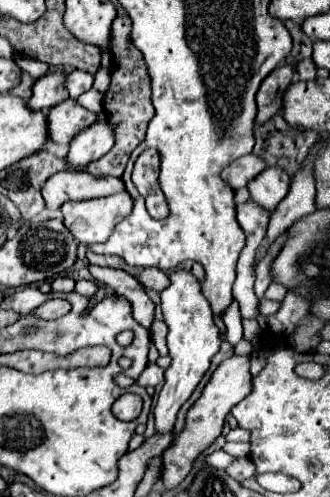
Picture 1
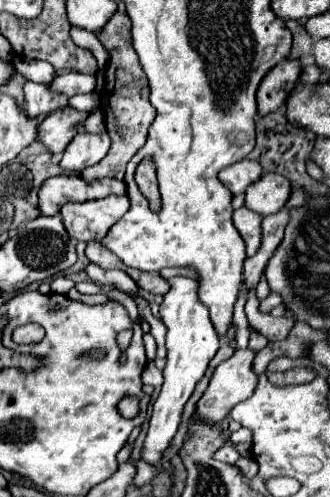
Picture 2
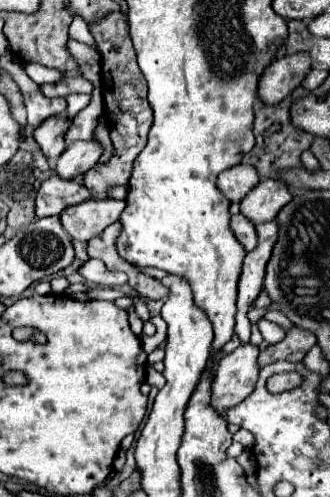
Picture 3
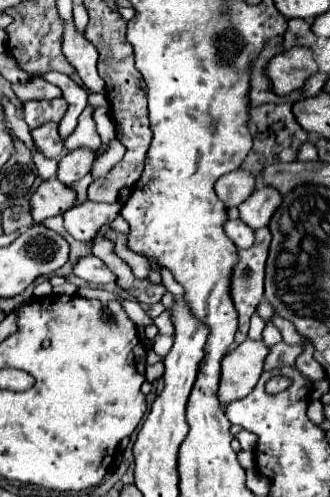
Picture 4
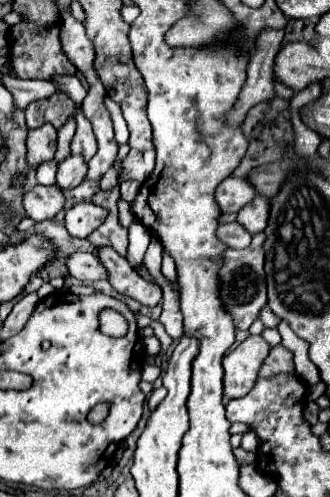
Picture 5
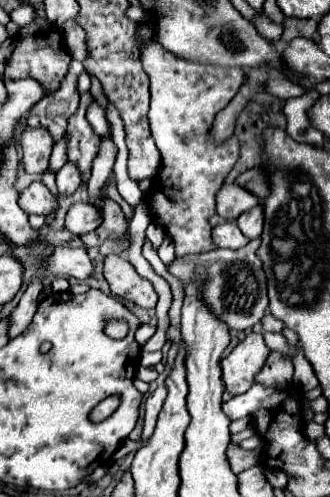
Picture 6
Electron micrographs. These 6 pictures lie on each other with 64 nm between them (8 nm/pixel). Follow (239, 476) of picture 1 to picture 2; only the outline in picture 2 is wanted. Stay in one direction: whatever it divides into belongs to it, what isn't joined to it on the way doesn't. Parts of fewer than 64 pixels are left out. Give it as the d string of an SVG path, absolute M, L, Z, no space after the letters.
M240 456L238 462L236 462L236 466L242 470L242 474L244 474L246 478L254 478L256 472L258 472L258 464L256 464L256 460L250 458L250 456Z

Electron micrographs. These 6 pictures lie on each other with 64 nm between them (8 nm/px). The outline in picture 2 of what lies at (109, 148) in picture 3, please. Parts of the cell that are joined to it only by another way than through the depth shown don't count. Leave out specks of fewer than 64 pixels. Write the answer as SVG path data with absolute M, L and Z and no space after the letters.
M101 109L92 112L85 121L85 129L90 133L101 133L106 130L104 114Z

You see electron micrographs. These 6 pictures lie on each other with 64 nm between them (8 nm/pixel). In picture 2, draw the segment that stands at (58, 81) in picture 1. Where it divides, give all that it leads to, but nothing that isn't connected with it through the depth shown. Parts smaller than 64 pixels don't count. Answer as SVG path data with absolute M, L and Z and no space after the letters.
M26 80L24 84L24 98L26 98L28 118L36 118L36 120L42 120L50 112L60 110L68 104L68 96L48 92L46 84L34 84L30 80Z

